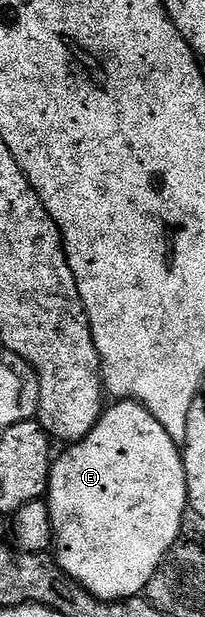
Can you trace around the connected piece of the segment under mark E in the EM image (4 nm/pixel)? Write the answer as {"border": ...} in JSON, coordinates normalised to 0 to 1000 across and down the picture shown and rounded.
{"border":[[[605,647],[551,653],[517,661],[473,681],[473,690],[439,699],[395,715],[361,715],[332,723],[337,728],[298,742],[254,749],[239,763],[239,789],[229,794],[229,817],[239,820],[239,849],[259,853],[254,888],[288,919],[366,945],[400,948],[444,964],[478,968],[493,974],[600,974],[615,968],[659,968],[702,963],[737,932],[756,932],[766,921],[805,911],[805,903],[863,877],[883,864],[883,843],[898,841],[922,818],[922,797],[912,796],[912,776],[902,775],[902,744],[868,716],[815,705],[805,694],[707,665],[707,658],[659,650]]]}

